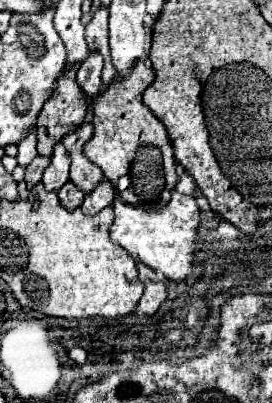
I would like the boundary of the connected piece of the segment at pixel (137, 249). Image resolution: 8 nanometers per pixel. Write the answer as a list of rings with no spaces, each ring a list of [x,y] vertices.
[[[172,191],[172,199],[168,205],[144,205],[130,207],[116,199],[112,205],[116,213],[116,221],[112,225],[110,237],[116,245],[128,251],[136,261],[142,261],[150,269],[162,273],[166,279],[180,283],[194,271],[194,253],[200,229],[200,209],[194,197]]]

